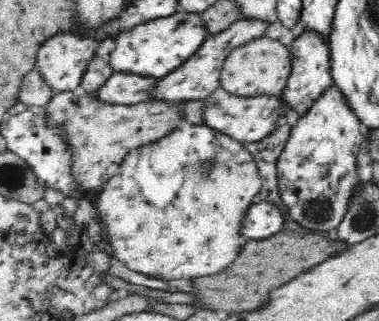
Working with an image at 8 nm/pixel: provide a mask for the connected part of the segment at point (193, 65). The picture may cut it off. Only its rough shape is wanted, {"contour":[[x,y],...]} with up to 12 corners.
{"contour":[[243,18],[210,34],[199,51],[159,78],[169,102],[204,100],[220,88],[231,51],[270,24]]}

